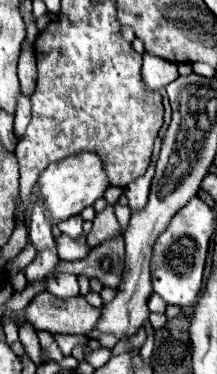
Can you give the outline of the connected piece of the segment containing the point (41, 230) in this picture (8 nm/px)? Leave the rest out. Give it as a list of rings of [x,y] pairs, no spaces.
[[[33,188],[33,194],[35,194],[35,202],[33,202],[33,212],[31,212],[31,220],[29,220],[29,242],[37,248],[37,252],[41,252],[47,248],[55,248],[57,242],[51,234],[51,222],[43,216],[37,188]]]

